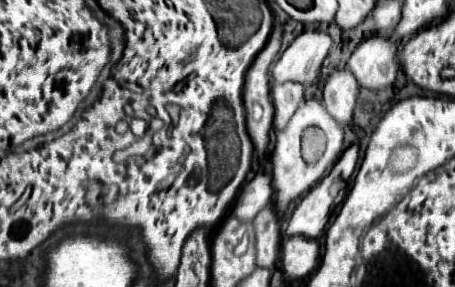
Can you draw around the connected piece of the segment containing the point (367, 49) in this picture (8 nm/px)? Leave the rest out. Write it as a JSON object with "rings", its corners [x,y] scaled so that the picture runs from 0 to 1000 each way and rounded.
{"rings":[[[811,129],[807,143],[798,143],[763,213],[763,233],[780,261],[789,303],[837,317],[864,296],[877,240],[868,178],[873,164],[859,136]]]}

